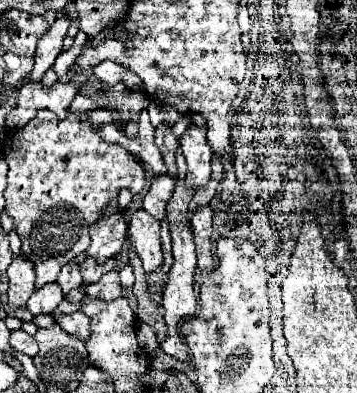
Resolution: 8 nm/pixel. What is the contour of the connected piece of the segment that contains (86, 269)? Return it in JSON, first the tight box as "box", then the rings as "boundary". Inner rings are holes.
{"box":[79,258,115,292],"boundary":[[[109,258],[105,264],[97,264],[97,262],[89,262],[89,260],[85,260],[85,262],[81,262],[79,266],[81,266],[81,276],[83,276],[83,284],[81,284],[81,292],[85,292],[85,286],[89,286],[89,284],[93,284],[93,282],[97,282],[99,278],[101,278],[101,274],[105,274],[105,272],[109,272],[109,270],[113,270],[113,264],[115,264],[115,260],[113,258]]]}

